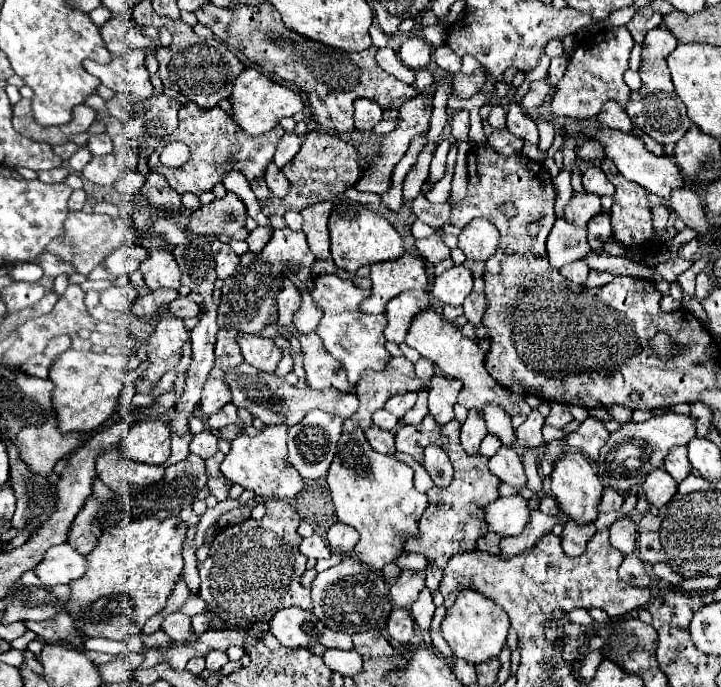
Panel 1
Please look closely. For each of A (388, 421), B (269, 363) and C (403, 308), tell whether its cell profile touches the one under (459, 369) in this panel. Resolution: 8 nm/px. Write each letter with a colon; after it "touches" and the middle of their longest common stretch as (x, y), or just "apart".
A: apart
B: apart
C: touches (411, 321)

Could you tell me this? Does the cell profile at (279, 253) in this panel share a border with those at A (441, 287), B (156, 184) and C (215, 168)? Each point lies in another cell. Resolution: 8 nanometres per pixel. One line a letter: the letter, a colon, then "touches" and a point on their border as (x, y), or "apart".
A: apart
B: apart
C: apart

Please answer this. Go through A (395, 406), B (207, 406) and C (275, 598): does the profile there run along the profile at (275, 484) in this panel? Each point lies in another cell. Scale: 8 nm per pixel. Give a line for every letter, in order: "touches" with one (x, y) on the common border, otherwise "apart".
A: apart
B: apart
C: touches (275, 500)

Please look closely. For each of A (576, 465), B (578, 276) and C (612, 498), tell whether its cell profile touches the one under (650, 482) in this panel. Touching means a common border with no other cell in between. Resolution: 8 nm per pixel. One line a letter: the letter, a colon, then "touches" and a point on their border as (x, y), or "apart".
A: apart
B: apart
C: apart

